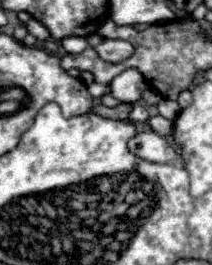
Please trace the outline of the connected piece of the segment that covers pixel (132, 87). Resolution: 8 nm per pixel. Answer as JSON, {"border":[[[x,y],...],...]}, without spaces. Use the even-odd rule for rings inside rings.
{"border":[[[126,69],[126,71],[122,71],[120,75],[116,75],[112,79],[110,93],[112,93],[112,97],[116,97],[122,103],[136,103],[136,101],[140,101],[142,91],[146,87],[148,85],[146,85],[144,77],[138,71]]]}

